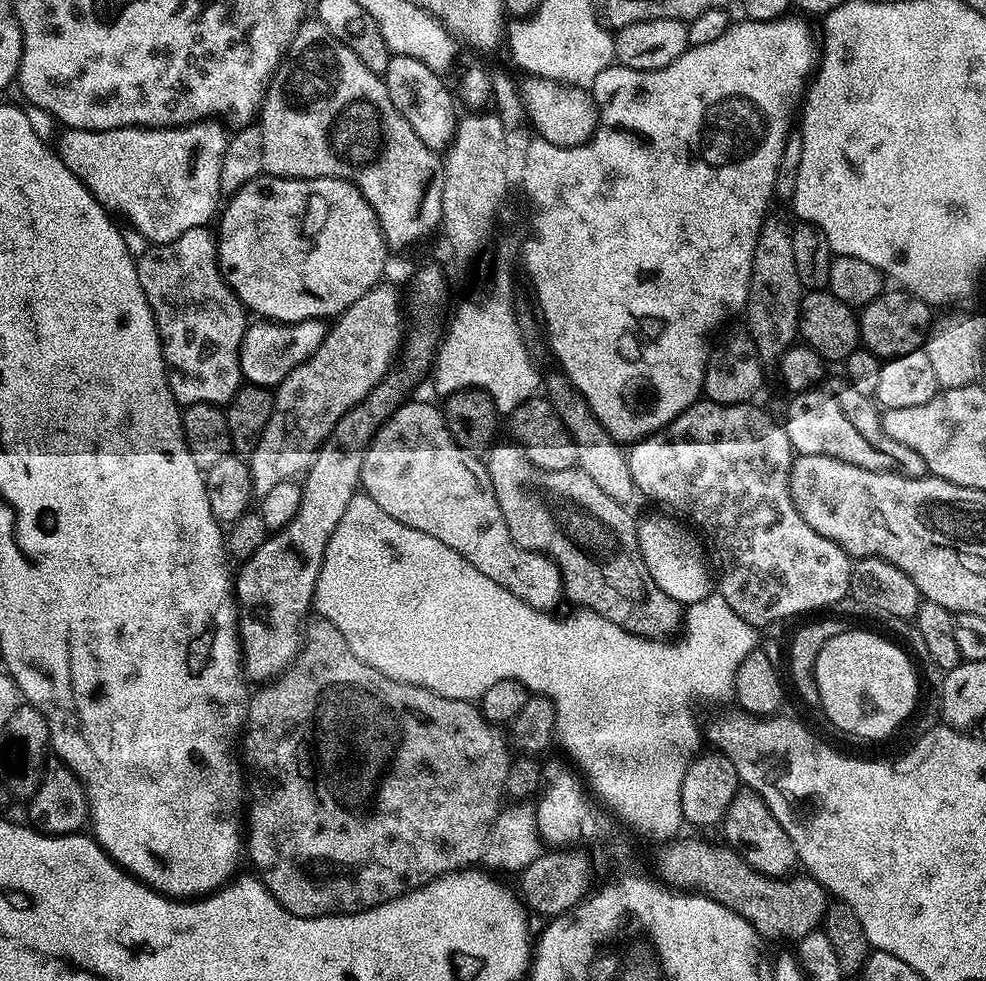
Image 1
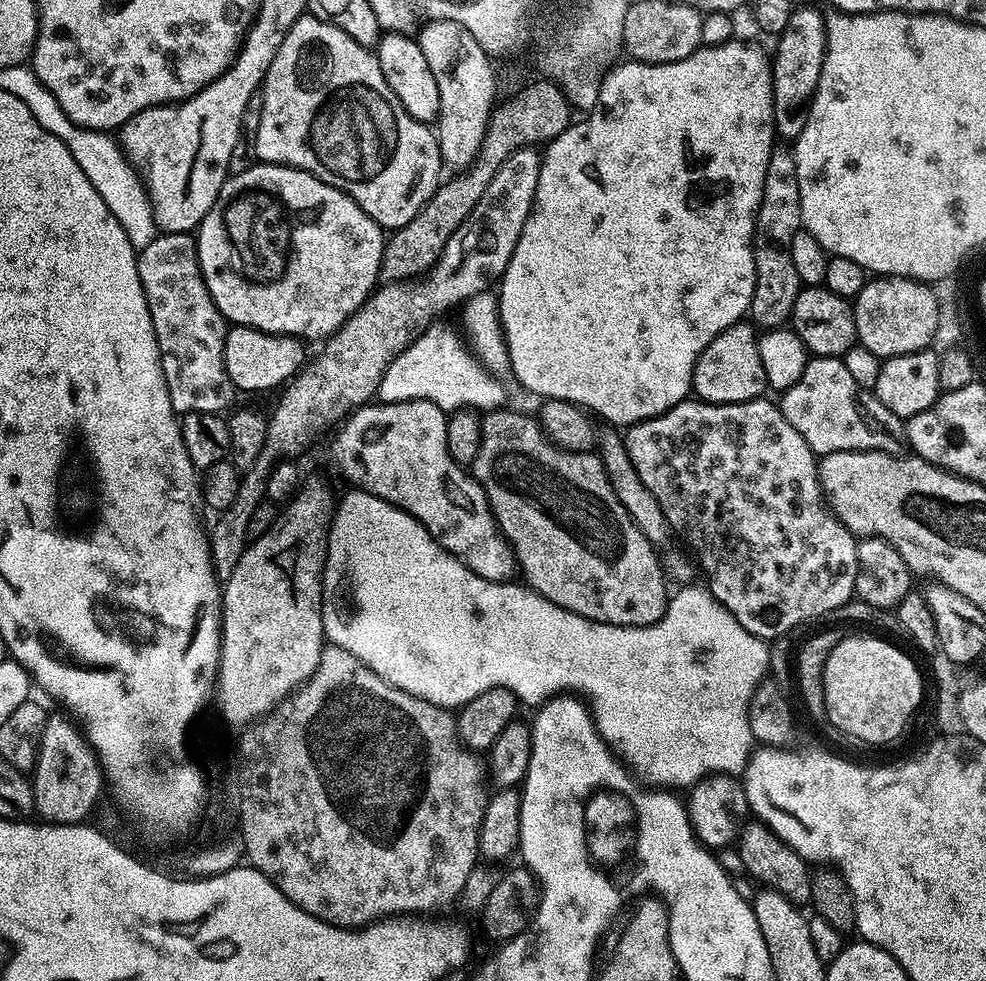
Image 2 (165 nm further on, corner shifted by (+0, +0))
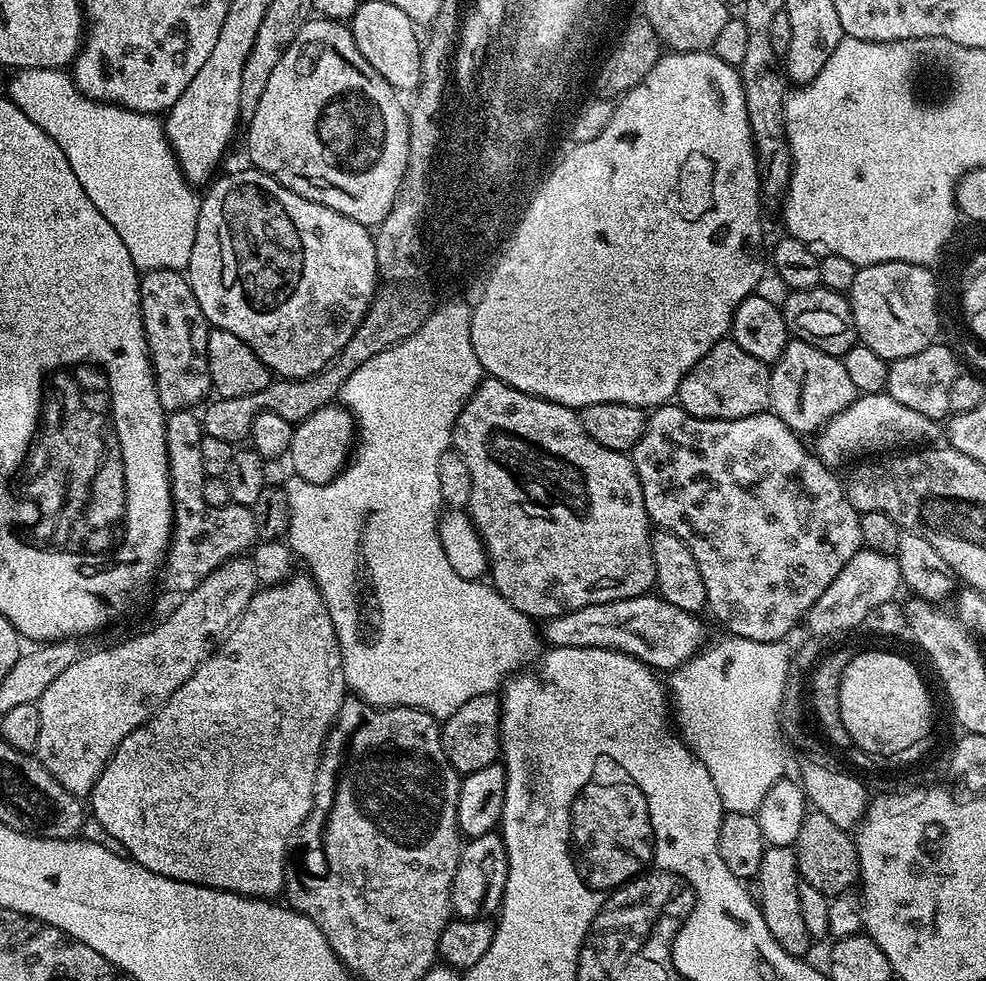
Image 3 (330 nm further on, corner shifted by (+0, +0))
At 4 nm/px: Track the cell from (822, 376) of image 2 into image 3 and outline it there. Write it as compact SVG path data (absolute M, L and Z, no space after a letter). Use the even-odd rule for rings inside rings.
M789 339L786 350L771 365L769 409L786 426L790 426L798 434L815 434L830 423L842 410L849 408L858 395L853 380L846 375L846 366L839 356L831 356L818 346L810 346L806 342Z

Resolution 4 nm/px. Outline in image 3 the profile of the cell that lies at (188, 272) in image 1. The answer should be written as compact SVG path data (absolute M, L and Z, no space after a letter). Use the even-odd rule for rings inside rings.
M150 270L140 278L140 313L144 323L144 337L148 343L148 356L152 359L152 376L156 379L158 402L165 413L182 412L195 409L195 404L203 405L212 392L212 379L208 365L208 333L210 325L206 314L202 314L202 306L198 306L198 298L194 298L194 290L190 290L190 282L183 271Z

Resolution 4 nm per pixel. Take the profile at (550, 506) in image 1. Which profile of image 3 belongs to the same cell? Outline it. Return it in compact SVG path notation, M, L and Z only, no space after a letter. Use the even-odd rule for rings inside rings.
M484 378L474 390L472 397L465 402L456 419L456 425L452 427L452 448L465 460L470 470L472 489L466 512L471 516L472 525L475 526L476 533L479 534L484 550L488 554L491 587L495 588L498 594L502 594L502 598L506 598L506 602L510 602L514 610L533 618L539 616L549 618L565 615L591 604L634 598L653 591L656 571L652 557L650 521L631 455L606 450L602 442L594 442L594 438L586 434L577 409L568 408L565 404L556 404L552 400L544 400L541 396L531 396L501 380Z

